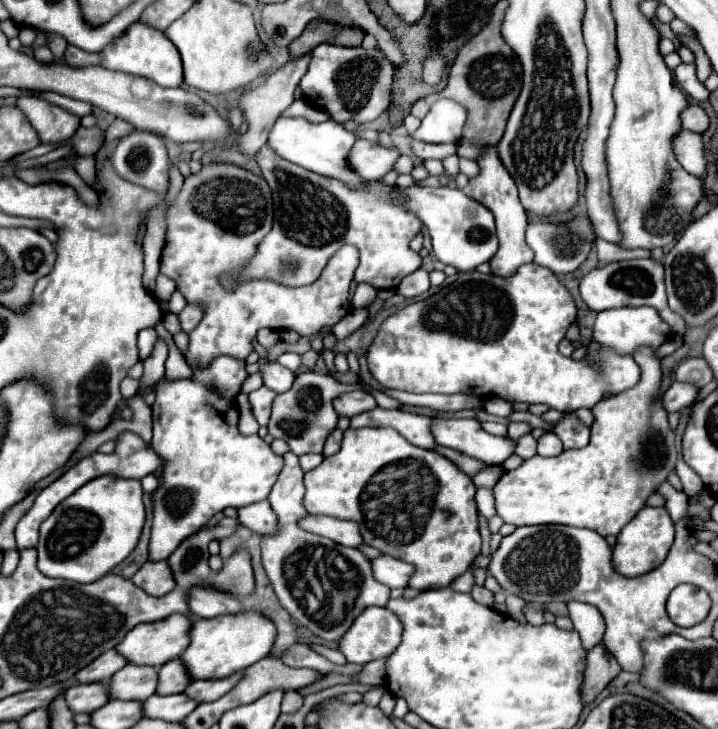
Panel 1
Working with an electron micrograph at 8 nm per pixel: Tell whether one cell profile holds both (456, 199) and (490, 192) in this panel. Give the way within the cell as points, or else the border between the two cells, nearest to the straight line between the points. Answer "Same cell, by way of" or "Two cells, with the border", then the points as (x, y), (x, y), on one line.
Two cells, with the border (463, 190), (469, 197), (480, 201), (494, 215), (498, 237), (498, 251), (494, 257), (491, 257), (489, 262)

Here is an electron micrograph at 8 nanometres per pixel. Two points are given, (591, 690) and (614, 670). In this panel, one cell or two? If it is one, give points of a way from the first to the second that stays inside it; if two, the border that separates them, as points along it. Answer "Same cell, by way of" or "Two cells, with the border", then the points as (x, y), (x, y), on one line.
Same cell, by way of (601, 680)

